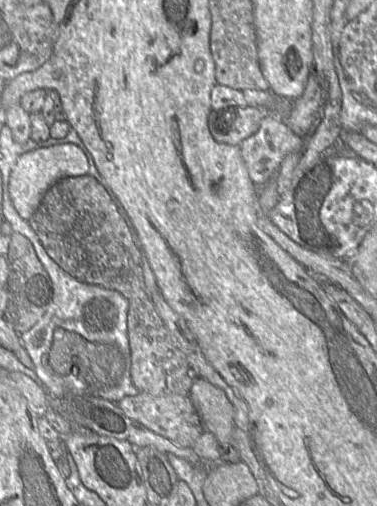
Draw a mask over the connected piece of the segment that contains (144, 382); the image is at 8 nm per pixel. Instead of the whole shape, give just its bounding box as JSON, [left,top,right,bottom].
[28,174,196,396]

